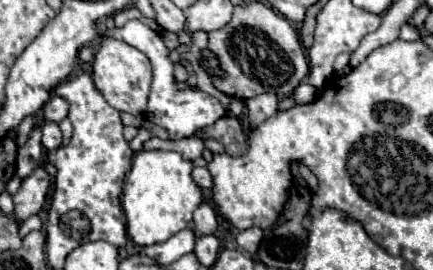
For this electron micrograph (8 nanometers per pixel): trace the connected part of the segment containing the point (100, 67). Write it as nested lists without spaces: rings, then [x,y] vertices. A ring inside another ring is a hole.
[[[112,36],[104,38],[92,62],[92,80],[112,108],[120,112],[128,112],[132,116],[142,116],[146,112],[146,100],[150,92],[150,82],[152,82],[152,68],[150,68],[150,60],[134,46],[122,40],[116,40]]]

